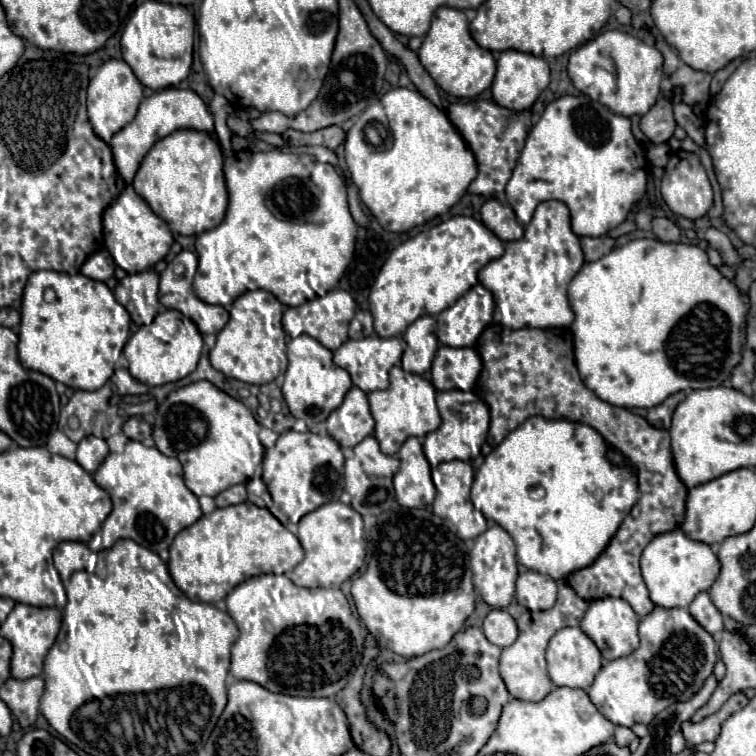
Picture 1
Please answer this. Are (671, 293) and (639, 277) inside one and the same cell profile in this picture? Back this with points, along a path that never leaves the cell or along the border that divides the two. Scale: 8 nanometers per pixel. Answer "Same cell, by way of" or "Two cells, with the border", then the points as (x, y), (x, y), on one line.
Same cell, by way of (654, 285)

